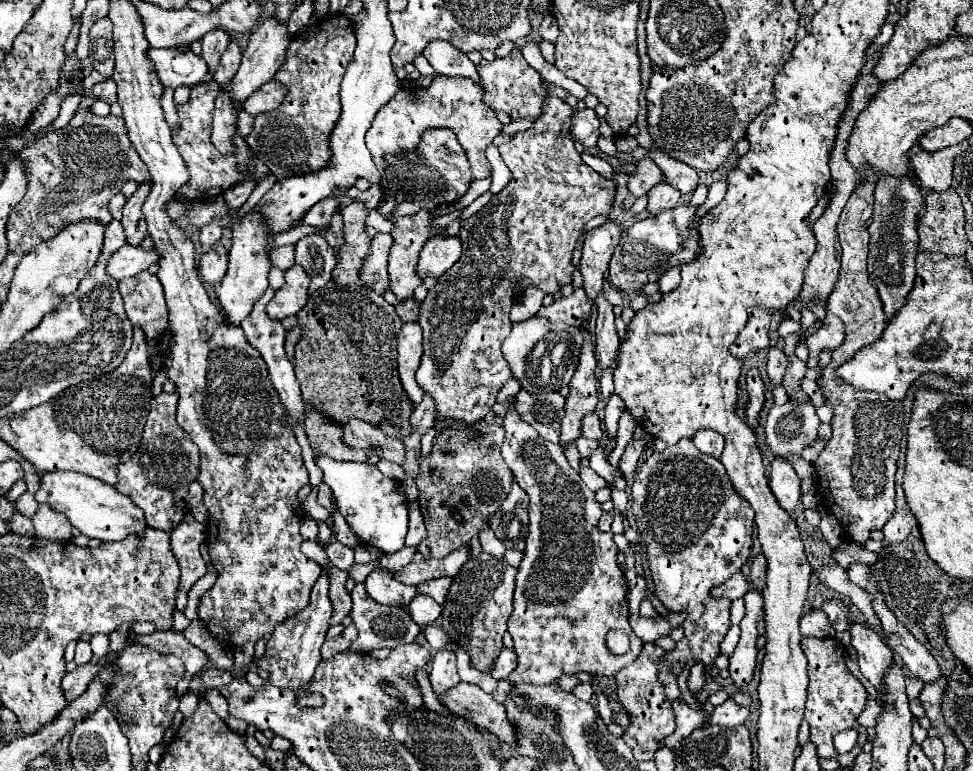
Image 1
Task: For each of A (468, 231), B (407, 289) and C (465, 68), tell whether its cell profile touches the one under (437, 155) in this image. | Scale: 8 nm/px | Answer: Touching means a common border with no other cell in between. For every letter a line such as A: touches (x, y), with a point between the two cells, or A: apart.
A: apart
B: touches (405, 215)
C: apart

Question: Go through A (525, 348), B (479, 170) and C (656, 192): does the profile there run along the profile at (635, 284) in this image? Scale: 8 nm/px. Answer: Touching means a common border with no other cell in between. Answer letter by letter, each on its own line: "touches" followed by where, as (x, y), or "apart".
A: apart
B: apart
C: touches (664, 210)

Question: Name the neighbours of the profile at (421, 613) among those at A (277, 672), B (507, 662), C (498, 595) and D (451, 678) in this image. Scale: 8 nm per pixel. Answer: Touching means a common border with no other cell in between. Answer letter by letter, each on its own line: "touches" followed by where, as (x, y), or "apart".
A: apart
B: apart
C: touches (440, 614)
D: apart

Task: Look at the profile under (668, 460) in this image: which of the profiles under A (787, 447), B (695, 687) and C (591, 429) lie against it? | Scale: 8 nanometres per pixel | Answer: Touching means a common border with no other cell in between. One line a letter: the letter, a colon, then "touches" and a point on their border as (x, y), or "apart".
A: apart
B: touches (702, 663)
C: apart

